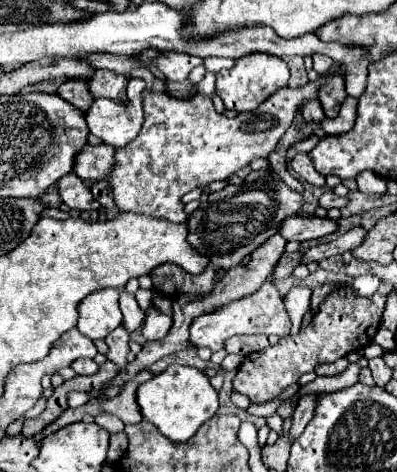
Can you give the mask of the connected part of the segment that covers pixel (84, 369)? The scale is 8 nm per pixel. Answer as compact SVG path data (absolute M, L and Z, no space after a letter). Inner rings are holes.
M79 359L79 361L73 363L71 367L73 367L73 371L75 371L77 375L95 375L95 371L99 369L99 365L97 365L93 359Z

